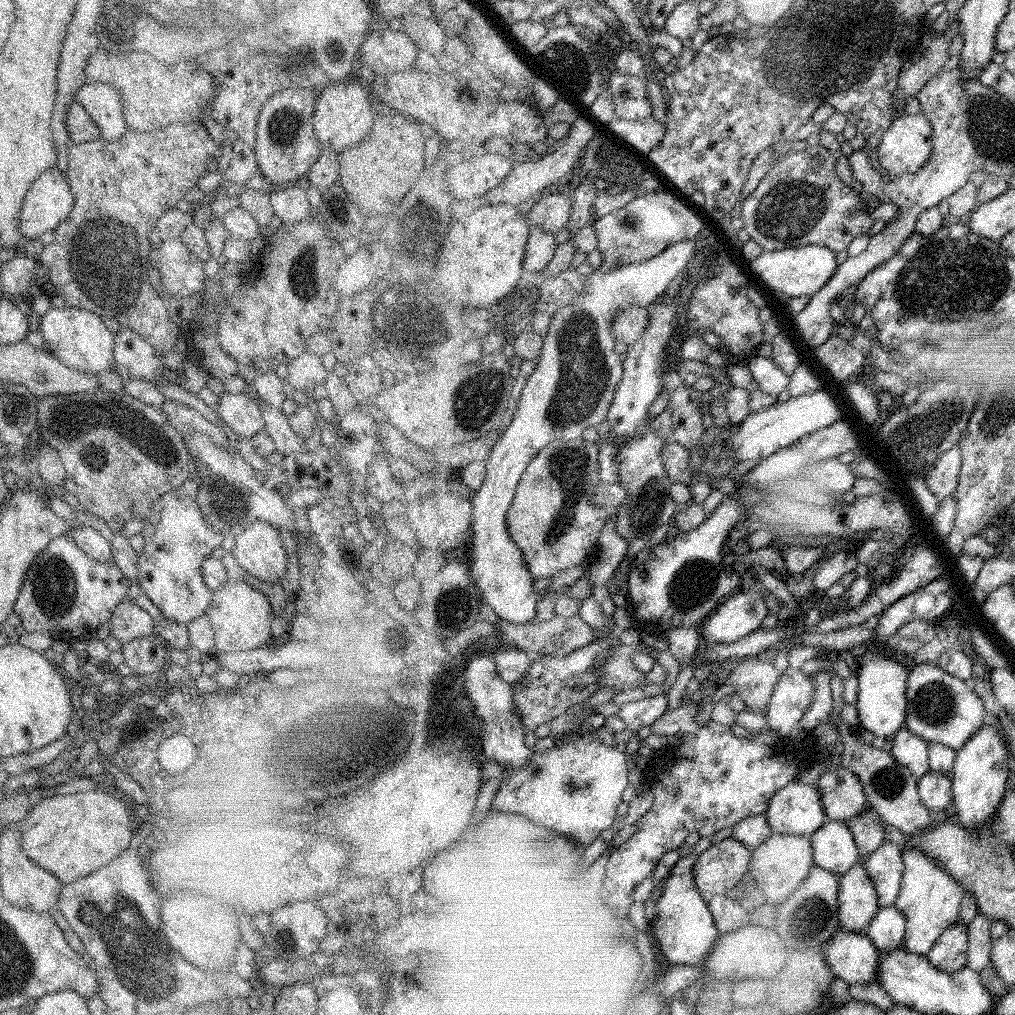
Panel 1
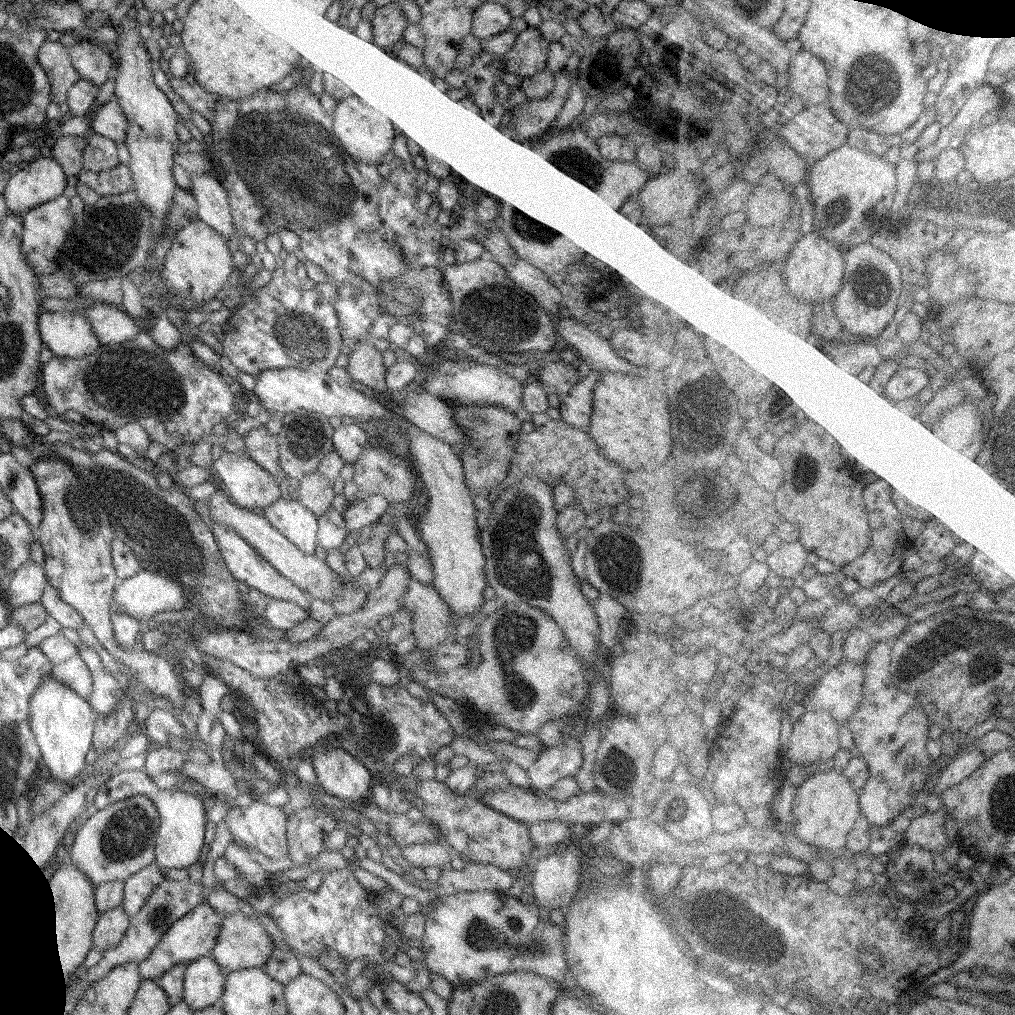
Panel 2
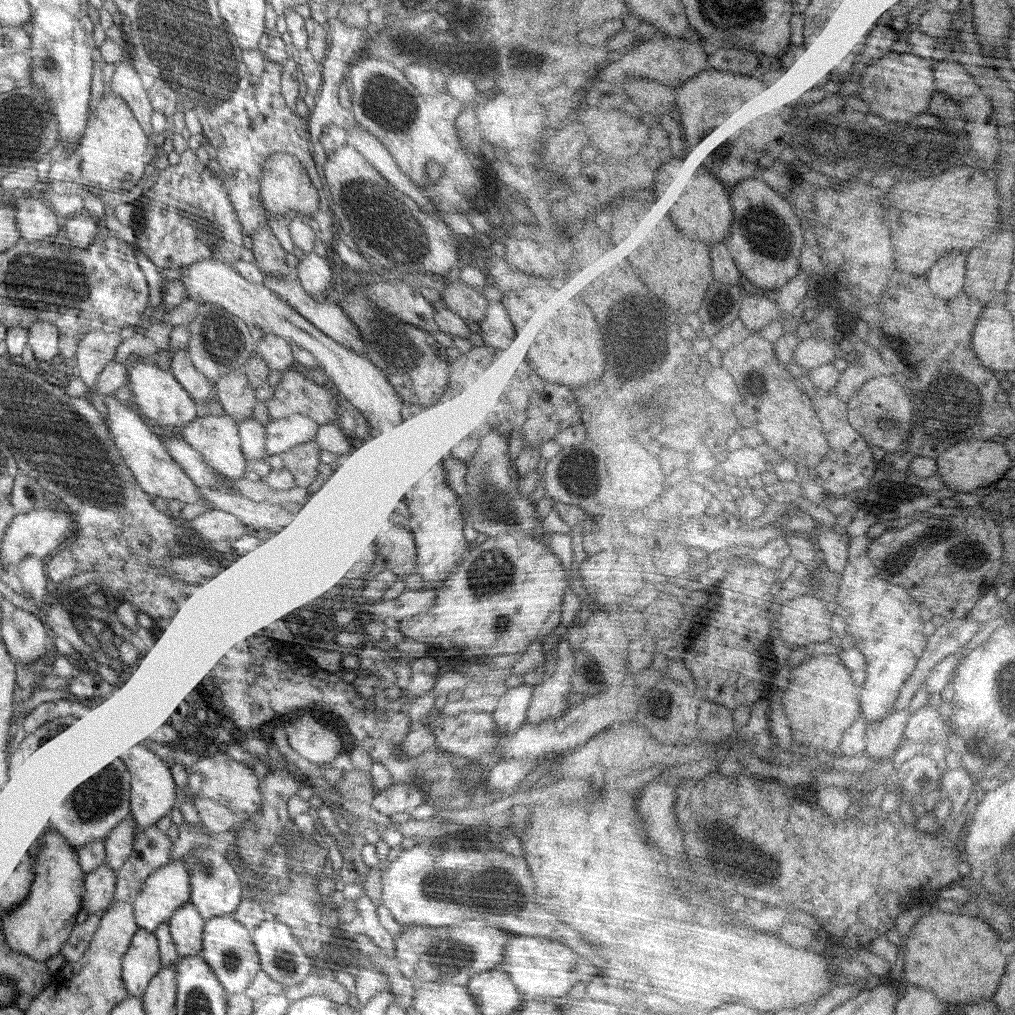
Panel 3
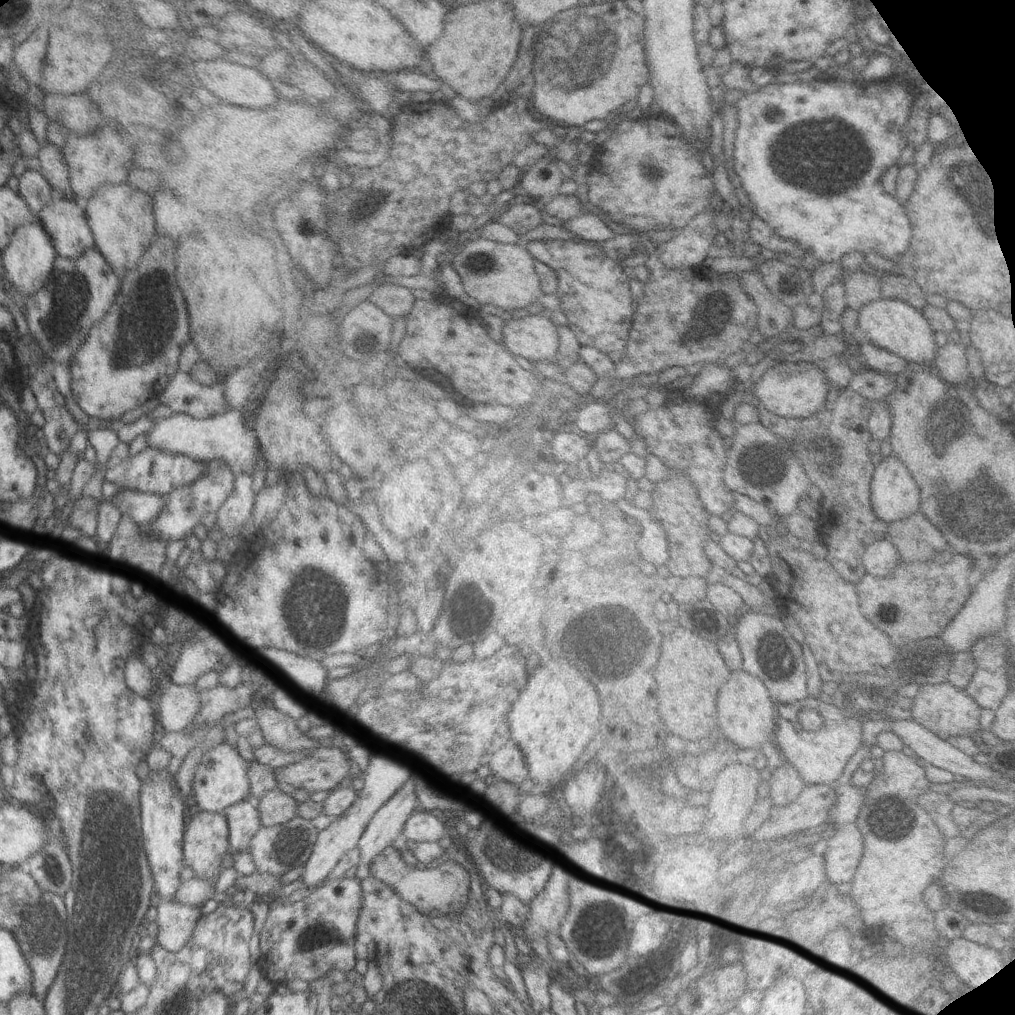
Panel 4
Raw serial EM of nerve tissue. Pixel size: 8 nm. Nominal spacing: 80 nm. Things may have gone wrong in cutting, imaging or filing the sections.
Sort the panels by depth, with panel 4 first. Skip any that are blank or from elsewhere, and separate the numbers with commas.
4, 3, 2, 1

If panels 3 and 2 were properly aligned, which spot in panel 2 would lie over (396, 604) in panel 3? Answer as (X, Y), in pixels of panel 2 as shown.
(412, 653)

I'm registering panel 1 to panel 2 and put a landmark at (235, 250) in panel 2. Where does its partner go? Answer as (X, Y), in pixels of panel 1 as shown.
(873, 134)

